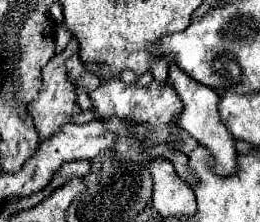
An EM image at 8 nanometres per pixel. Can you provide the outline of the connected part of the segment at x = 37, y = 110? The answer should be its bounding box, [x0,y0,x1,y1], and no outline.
[29,39,81,141]

